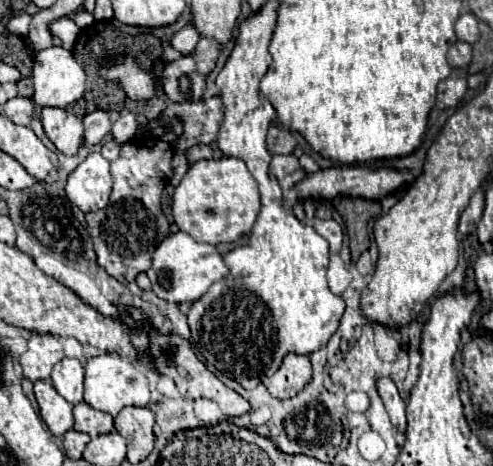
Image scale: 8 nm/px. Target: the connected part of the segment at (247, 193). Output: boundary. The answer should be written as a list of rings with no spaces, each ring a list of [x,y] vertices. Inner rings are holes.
[[[232,157],[192,163],[172,195],[172,215],[180,231],[210,245],[238,241],[242,235],[252,231],[258,213],[258,183],[248,173],[246,165]]]

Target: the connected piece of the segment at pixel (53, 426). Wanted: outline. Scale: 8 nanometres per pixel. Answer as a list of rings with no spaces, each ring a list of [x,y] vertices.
[[[36,381],[34,395],[40,407],[40,415],[54,437],[62,437],[74,427],[72,405],[62,395],[58,395],[50,381]]]

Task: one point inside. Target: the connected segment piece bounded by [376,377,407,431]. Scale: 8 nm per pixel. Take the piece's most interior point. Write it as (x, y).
(387, 390)

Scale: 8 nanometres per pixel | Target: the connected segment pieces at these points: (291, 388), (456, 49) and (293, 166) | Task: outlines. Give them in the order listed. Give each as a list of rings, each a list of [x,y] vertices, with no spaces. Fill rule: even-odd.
[[[288,353],[282,367],[270,377],[270,383],[266,385],[270,395],[276,399],[288,399],[294,397],[304,389],[304,385],[312,377],[312,365],[306,355]]]
[[[458,41],[448,51],[448,63],[452,67],[468,67],[470,59],[472,59],[472,47],[468,43]]]
[[[274,155],[270,163],[270,173],[274,173],[282,189],[292,189],[306,177],[306,171],[300,167],[294,155]]]

